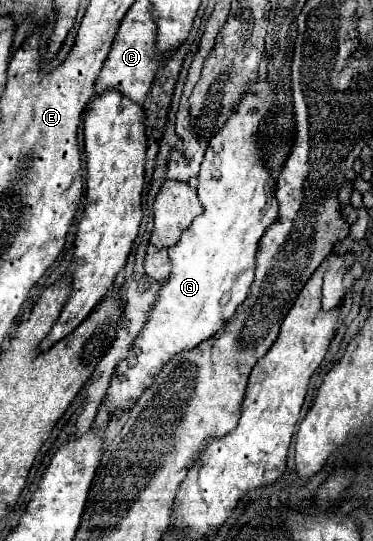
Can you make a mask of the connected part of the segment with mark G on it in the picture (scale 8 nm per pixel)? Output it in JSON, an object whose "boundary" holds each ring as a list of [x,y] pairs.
{"boundary":[[[261,79],[251,85],[235,115],[231,115],[231,119],[225,123],[227,127],[215,133],[209,141],[197,187],[203,215],[199,215],[187,227],[187,231],[183,231],[177,245],[171,247],[171,275],[161,285],[157,301],[151,307],[145,325],[133,339],[127,357],[111,375],[99,407],[107,415],[107,421],[115,413],[129,411],[175,353],[193,349],[221,331],[243,299],[247,299],[255,277],[257,243],[279,215],[275,181],[259,161],[261,149],[255,139],[255,133],[259,131],[259,125],[263,123],[271,105],[271,83]]]}

